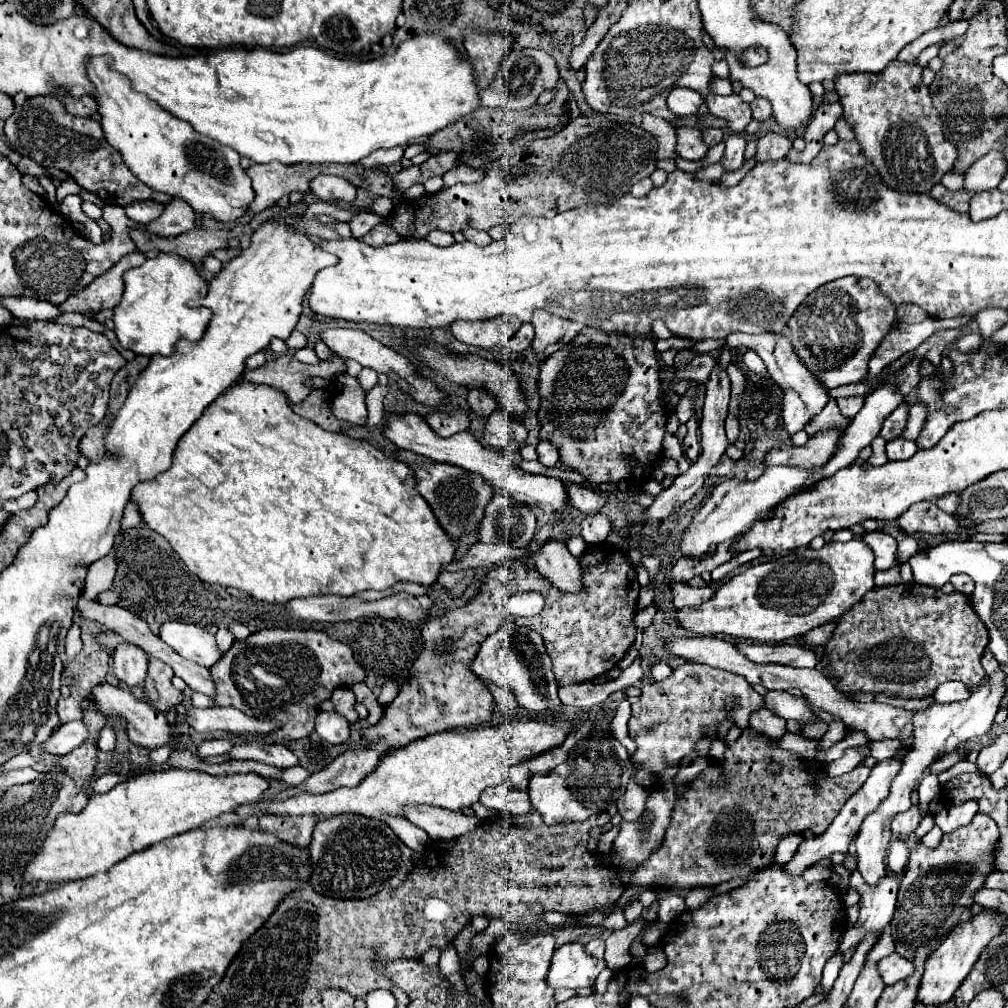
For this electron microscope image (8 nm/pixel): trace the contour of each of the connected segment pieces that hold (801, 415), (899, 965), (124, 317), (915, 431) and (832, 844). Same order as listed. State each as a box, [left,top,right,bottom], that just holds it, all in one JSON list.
[[726,333,828,435],[876,953,912,985],[112,253,212,357],[901,403,926,441],[786,759,900,877]]

